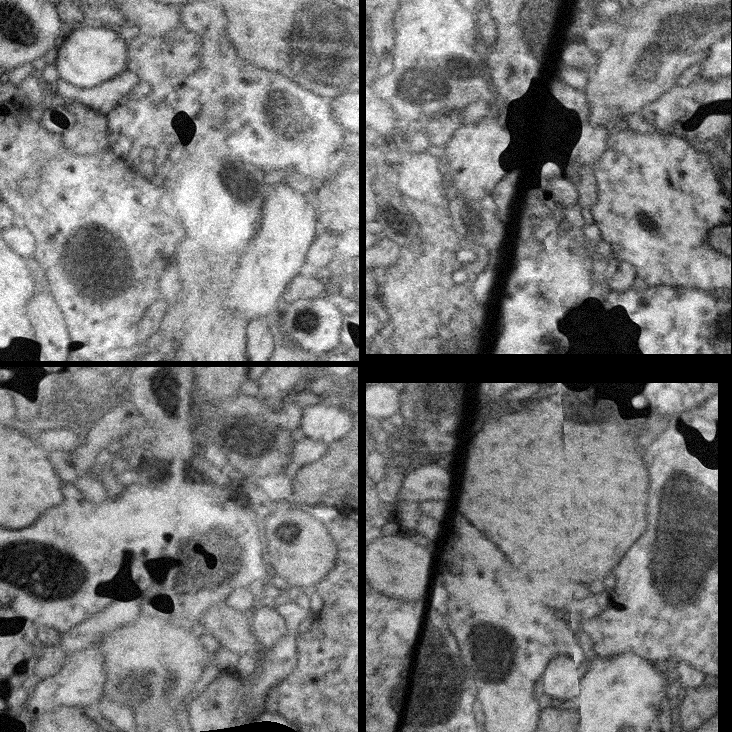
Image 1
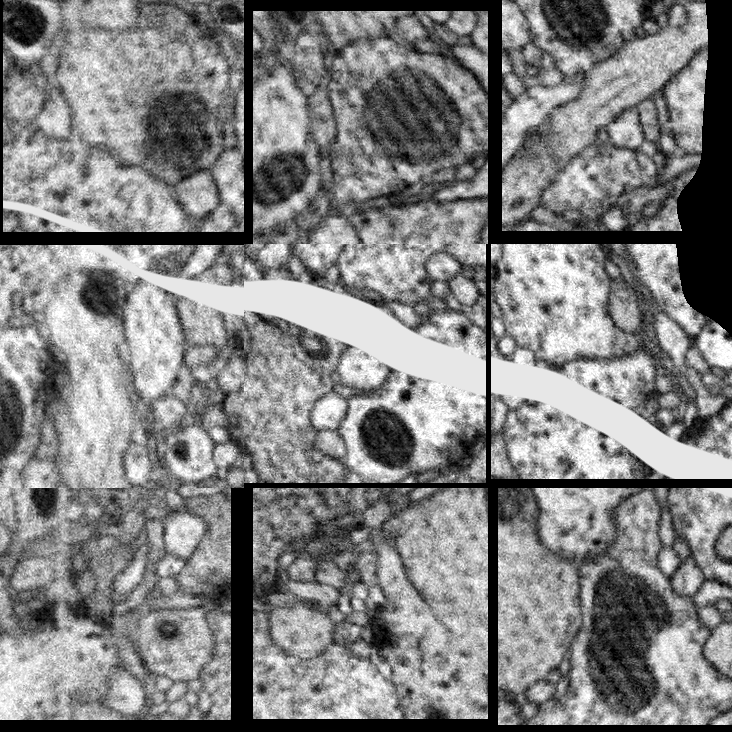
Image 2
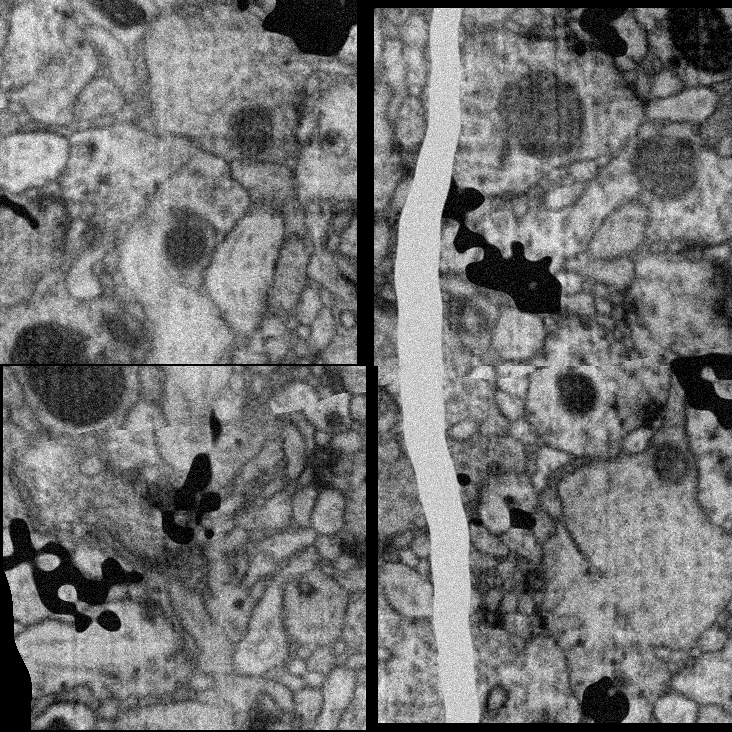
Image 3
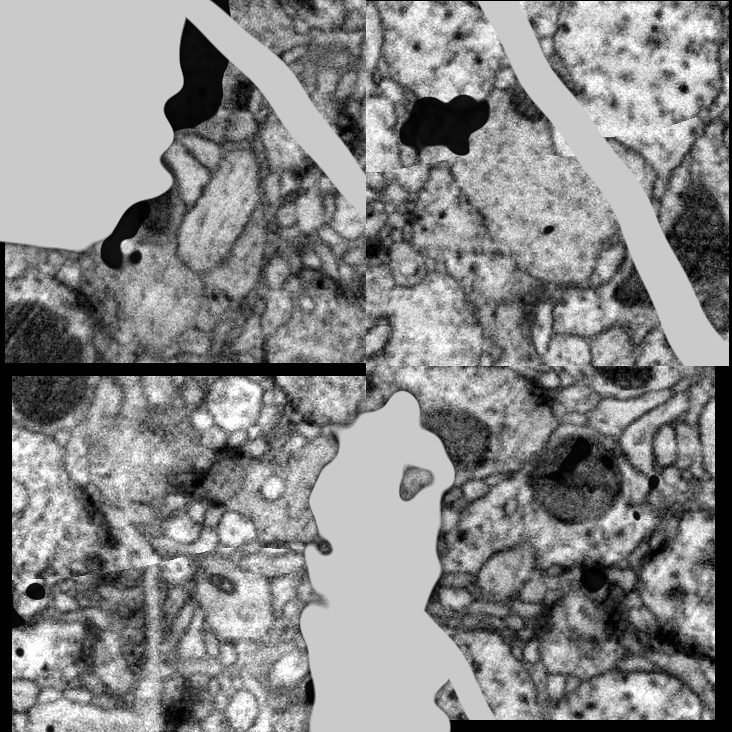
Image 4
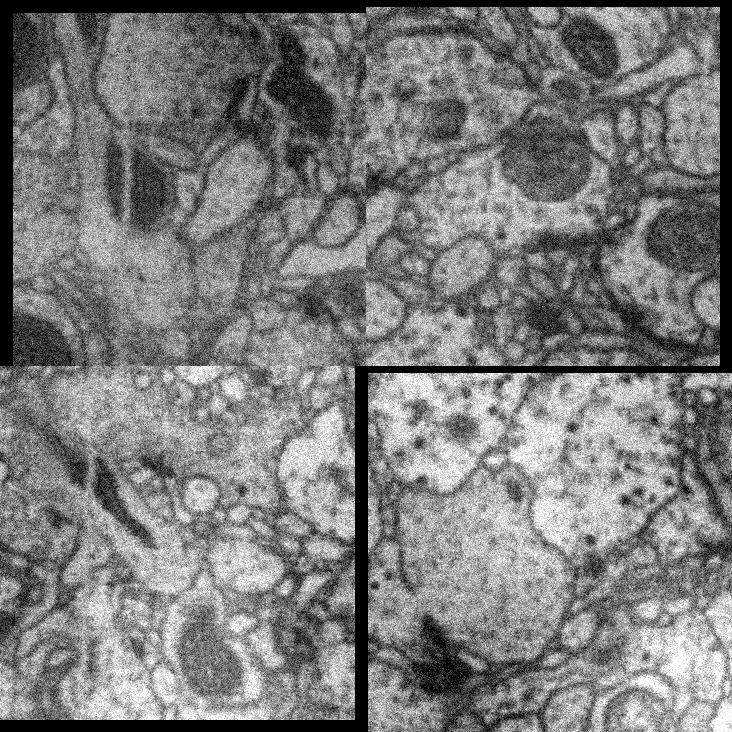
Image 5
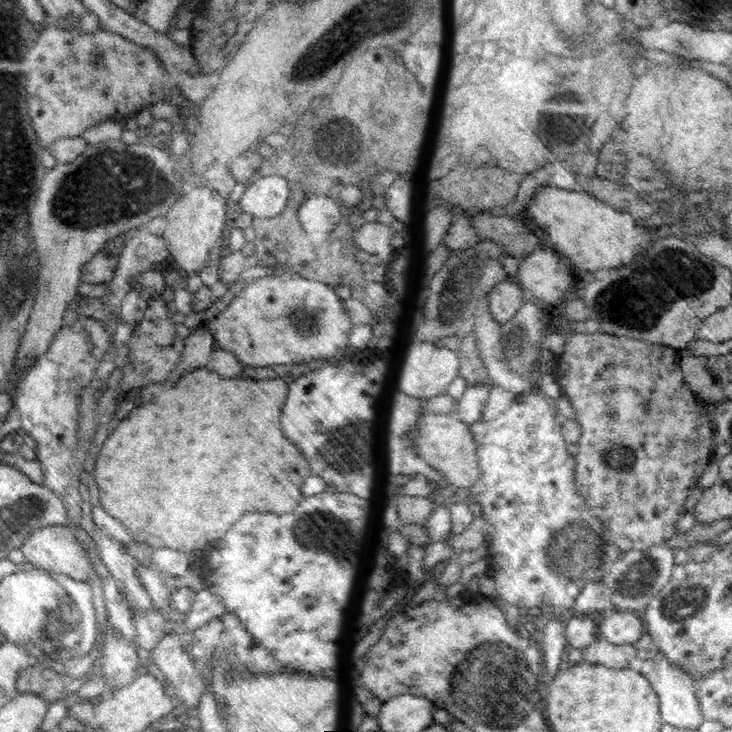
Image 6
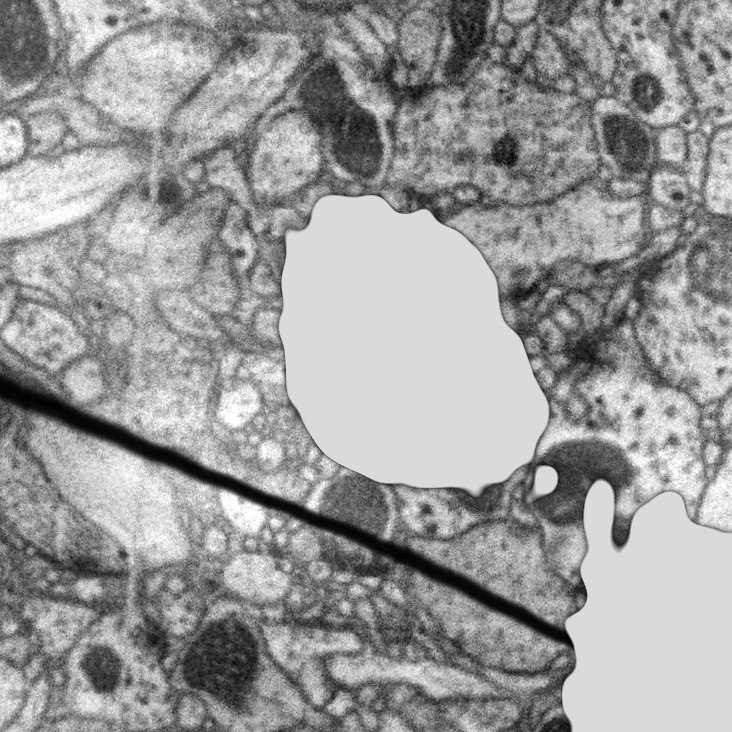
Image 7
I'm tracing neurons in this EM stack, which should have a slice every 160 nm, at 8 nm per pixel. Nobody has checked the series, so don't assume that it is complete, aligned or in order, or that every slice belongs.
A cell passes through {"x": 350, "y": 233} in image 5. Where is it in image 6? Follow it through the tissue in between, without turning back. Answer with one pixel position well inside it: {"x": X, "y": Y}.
{"x": 504, "y": 301}

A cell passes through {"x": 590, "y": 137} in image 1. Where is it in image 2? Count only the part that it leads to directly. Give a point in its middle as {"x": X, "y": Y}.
{"x": 481, "y": 250}

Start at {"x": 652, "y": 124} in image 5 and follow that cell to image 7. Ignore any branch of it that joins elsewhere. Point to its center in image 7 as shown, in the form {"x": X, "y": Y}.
{"x": 698, "y": 149}

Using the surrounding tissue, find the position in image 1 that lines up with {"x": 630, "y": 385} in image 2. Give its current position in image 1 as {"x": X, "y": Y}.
{"x": 725, "y": 306}

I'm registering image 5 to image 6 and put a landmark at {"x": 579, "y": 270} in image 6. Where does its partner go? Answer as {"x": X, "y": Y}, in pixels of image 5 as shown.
{"x": 288, "y": 167}

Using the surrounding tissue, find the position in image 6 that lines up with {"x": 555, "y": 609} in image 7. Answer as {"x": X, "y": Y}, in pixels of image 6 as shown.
{"x": 200, "y": 519}

